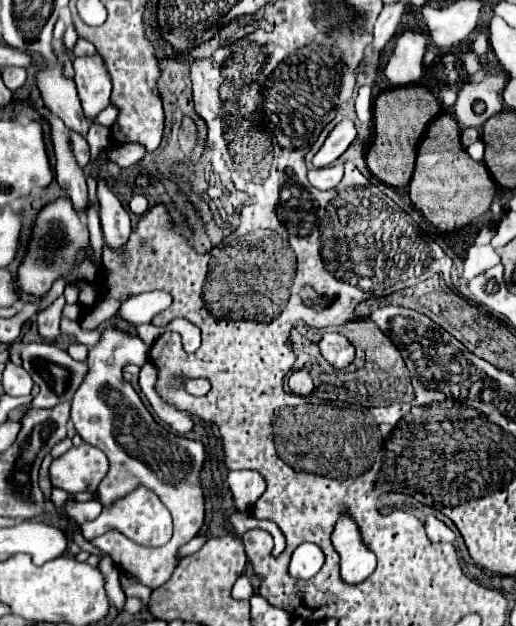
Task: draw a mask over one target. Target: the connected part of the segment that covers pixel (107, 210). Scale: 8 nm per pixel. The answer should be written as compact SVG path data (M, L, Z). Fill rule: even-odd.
M97 176L97 198L99 198L99 218L105 240L109 246L119 248L123 240L131 234L131 220L117 196L111 192L107 178Z

